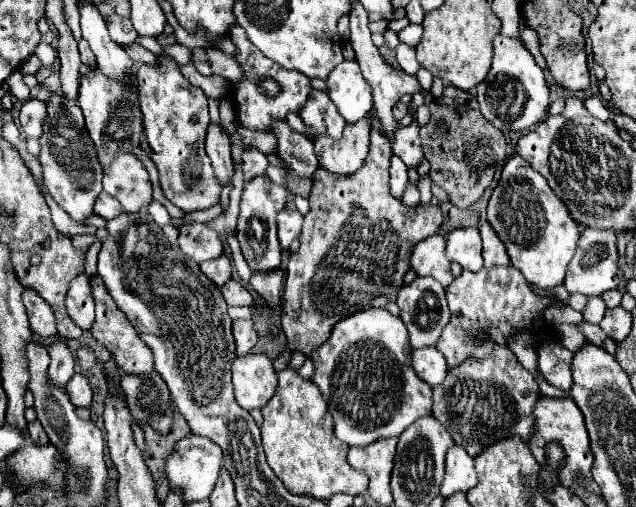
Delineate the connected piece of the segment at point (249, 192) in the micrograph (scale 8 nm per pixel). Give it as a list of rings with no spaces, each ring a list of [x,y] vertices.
[[[257,175],[245,183],[243,197],[241,197],[241,215],[237,227],[237,239],[245,261],[249,263],[251,271],[269,271],[281,265],[281,245],[277,241],[277,213],[287,207],[289,189],[283,185],[275,185],[265,175]]]

